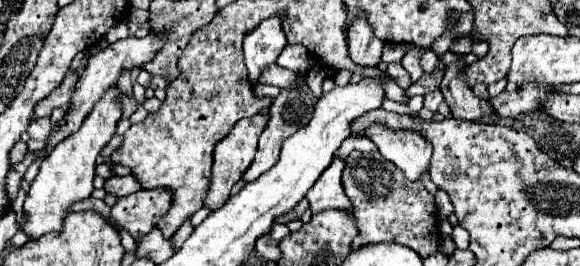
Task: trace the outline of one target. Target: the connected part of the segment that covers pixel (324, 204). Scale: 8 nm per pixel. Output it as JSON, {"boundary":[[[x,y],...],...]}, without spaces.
{"boundary":[[[333,159],[329,165],[329,171],[317,179],[317,183],[309,189],[309,203],[311,203],[311,213],[319,213],[323,209],[343,209],[347,213],[353,211],[351,199],[345,195],[345,189],[341,185],[341,171],[345,163],[341,159]]]}

